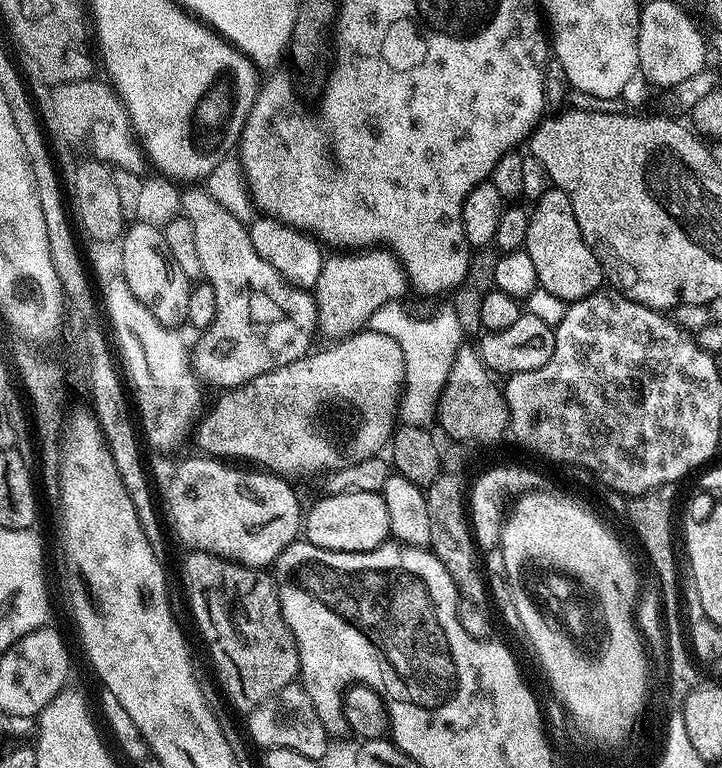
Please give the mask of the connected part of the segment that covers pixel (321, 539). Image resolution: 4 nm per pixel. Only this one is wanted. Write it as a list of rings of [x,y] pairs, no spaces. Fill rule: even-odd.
[[[332,492],[327,494],[321,500],[316,500],[312,504],[312,509],[307,509],[306,515],[302,520],[302,536],[303,539],[307,540],[308,543],[318,546],[322,550],[334,550],[335,552],[369,552],[374,550],[378,545],[385,543],[390,536],[390,514],[386,511],[386,502],[384,501],[383,495],[379,492]]]

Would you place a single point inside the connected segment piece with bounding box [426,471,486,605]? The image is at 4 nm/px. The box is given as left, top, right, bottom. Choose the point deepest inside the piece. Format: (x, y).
(451, 541)

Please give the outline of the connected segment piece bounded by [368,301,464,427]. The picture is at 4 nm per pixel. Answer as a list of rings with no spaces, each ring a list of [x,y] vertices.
[[[399,301],[379,307],[371,316],[371,331],[394,337],[402,348],[404,358],[404,390],[398,409],[401,421],[410,425],[427,427],[439,413],[441,392],[449,378],[457,350],[463,345],[464,333],[451,305],[444,305],[438,314],[426,320],[408,314]]]

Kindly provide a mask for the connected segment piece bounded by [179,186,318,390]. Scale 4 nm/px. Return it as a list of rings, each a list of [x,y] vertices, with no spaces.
[[[185,187],[179,200],[182,215],[194,226],[196,264],[204,271],[206,283],[214,286],[214,295],[218,298],[218,314],[214,314],[214,322],[199,333],[200,341],[190,352],[197,377],[205,385],[213,384],[219,390],[231,390],[307,356],[313,347],[312,335],[315,337],[318,332],[313,293],[287,284],[282,274],[278,274],[278,270],[274,270],[274,266],[270,266],[270,262],[254,250],[245,221],[234,218],[234,214],[230,214],[230,210],[226,210],[226,206],[219,204],[203,187]]]

